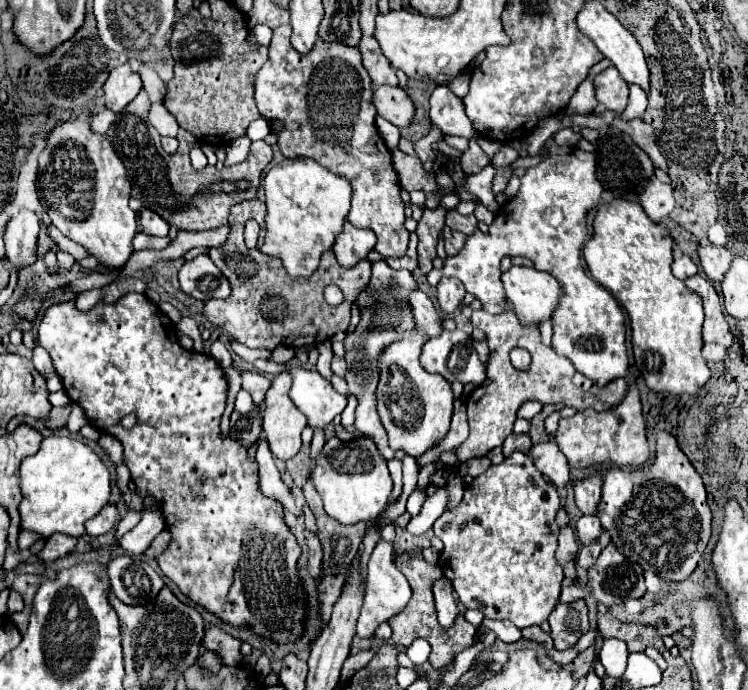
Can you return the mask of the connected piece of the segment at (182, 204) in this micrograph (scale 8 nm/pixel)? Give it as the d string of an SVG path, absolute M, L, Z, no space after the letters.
M142 90L116 118L106 136L116 148L116 154L128 170L132 182L132 198L136 198L144 208L154 210L170 226L186 232L204 232L228 224L230 208L244 200L254 200L260 186L262 170L272 162L272 148L264 140L252 142L250 156L236 166L218 170L216 166L206 166L196 172L190 164L190 150L196 144L196 136L180 130L180 146L174 154L166 154L160 146L160 134L148 122L148 94Z

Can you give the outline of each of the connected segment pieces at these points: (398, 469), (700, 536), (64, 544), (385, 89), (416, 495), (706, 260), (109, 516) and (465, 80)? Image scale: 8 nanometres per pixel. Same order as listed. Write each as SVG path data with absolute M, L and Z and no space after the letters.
M398 458L389 460L388 470L390 476L392 476L392 482L394 482L394 490L392 490L390 502L394 502L394 500L400 496L400 492L402 492L402 460L398 460Z
M668 432L656 434L656 460L650 466L638 470L608 468L602 484L602 500L598 504L598 518L604 530L610 534L614 546L630 560L652 570L666 580L684 580L694 572L708 540L710 540L710 508L706 502L706 490L700 482L700 474L694 470L686 454L678 448L676 438Z
M52 534L46 540L46 546L42 548L42 552L38 556L44 562L52 562L56 558L62 558L62 556L70 554L74 550L74 546L76 546L76 538L66 536L66 534Z
M388 84L374 86L372 104L376 106L382 118L386 118L388 122L392 122L398 128L408 126L410 120L414 118L414 104L400 86L398 88L388 86Z
M414 488L414 492L412 492L412 494L410 494L410 498L408 498L408 512L410 512L410 516L416 516L416 514L420 512L420 508L422 508L424 500L426 500L424 490Z
M700 244L698 246L700 264L710 280L720 282L724 278L724 272L728 270L732 262L732 254L728 248L718 248L714 244Z
M108 504L96 518L86 522L86 534L90 534L92 538L98 538L98 536L110 532L120 520L122 520L122 516L120 516L118 508L114 504Z
M464 74L464 76L456 76L456 78L448 84L448 88L450 88L456 96L464 98L464 96L468 94L468 84L470 84L470 76Z

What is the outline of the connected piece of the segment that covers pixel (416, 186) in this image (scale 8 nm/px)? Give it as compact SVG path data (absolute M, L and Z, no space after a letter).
M390 148L390 154L392 154L392 164L394 164L398 178L400 178L400 186L406 192L422 190L426 194L426 202L424 202L426 208L436 208L440 200L432 196L432 192L436 190L434 176L426 174L426 170L422 168L422 162L418 158L412 158L398 148Z

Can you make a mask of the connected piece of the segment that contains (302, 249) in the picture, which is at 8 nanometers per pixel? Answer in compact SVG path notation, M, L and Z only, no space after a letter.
M286 158L282 160L282 170L270 170L264 178L266 188L266 238L262 244L262 252L270 256L278 256L292 276L308 276L316 270L322 252L330 250L334 238L340 234L342 224L348 214L350 198L352 198L352 184L348 178L340 174L332 174L328 168L320 166L312 158Z

